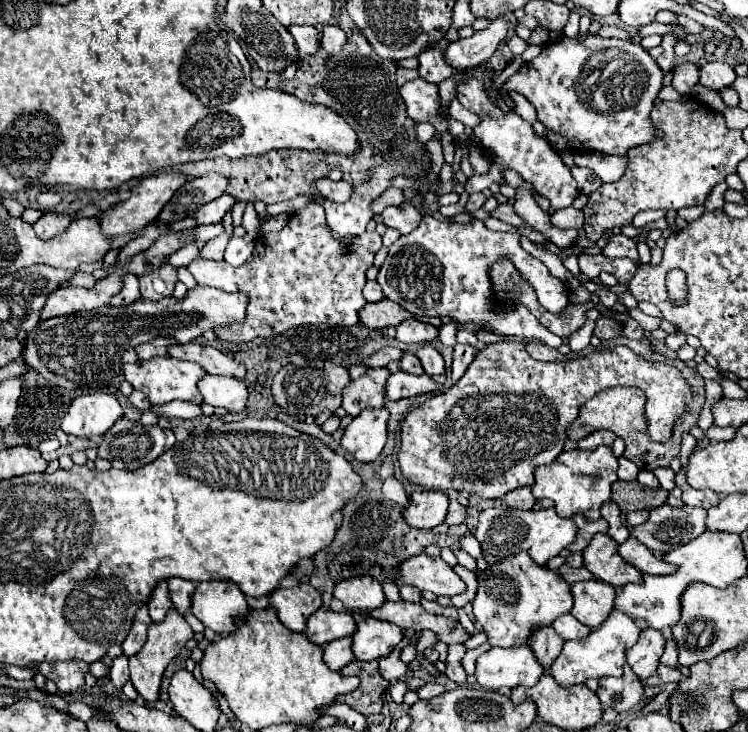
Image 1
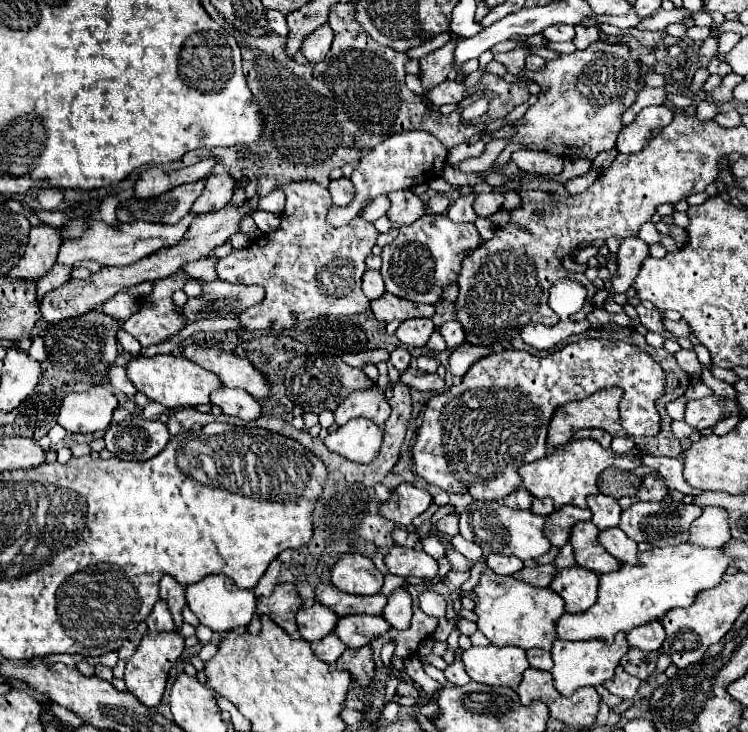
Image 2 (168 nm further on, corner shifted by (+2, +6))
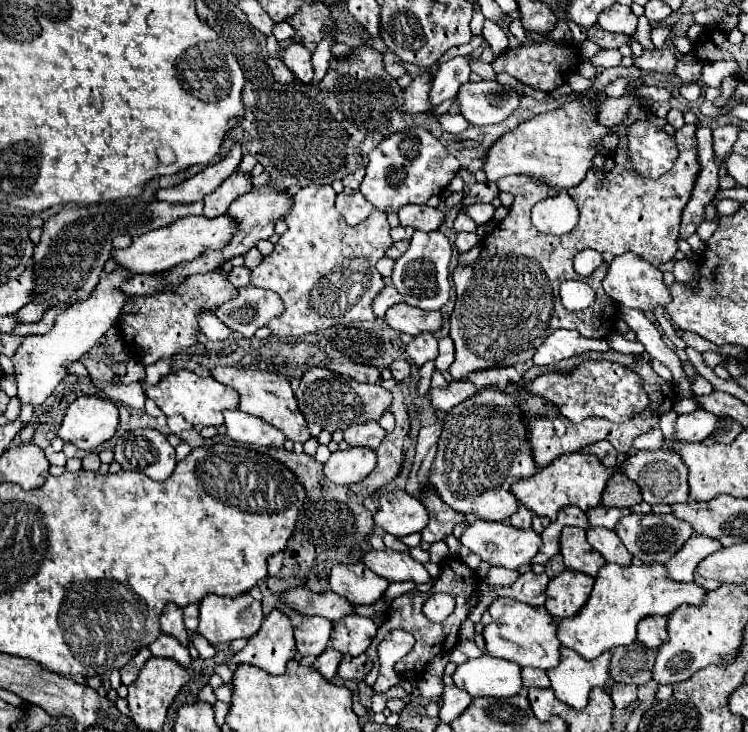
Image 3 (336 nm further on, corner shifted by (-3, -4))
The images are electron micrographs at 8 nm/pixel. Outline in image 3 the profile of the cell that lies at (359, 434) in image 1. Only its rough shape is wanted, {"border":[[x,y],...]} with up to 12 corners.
{"border":[[358,446],[336,450],[324,474],[338,486],[364,480],[376,454]]}

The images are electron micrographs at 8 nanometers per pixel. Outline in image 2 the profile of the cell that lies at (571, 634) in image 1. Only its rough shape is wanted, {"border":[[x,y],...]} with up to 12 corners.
{"border":[[697,544],[653,548],[599,576],[561,640],[611,640],[721,582],[731,560]]}

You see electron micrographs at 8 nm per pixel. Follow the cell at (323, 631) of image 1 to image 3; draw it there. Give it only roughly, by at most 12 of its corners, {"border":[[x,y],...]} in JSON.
{"border":[[304,616],[294,630],[300,656],[320,656],[332,622]]}

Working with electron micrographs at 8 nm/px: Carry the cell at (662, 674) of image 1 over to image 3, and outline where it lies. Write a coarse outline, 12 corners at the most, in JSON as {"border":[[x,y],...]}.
{"border":[[638,640],[612,650],[610,678],[652,680],[656,650]]}

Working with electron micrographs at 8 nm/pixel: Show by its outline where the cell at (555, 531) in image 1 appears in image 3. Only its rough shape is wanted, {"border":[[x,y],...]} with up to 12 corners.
{"border":[[474,520],[460,542],[490,566],[518,570],[542,544],[532,528]]}

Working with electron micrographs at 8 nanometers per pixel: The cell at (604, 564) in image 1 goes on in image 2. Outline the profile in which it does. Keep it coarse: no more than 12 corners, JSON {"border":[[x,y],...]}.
{"border":[[593,522],[575,524],[569,542],[579,566],[597,574],[621,562],[601,546]]}

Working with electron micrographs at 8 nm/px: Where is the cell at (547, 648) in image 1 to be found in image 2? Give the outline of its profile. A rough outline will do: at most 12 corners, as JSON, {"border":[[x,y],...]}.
{"border":[[529,648],[527,658],[531,668],[551,670],[551,652]]}

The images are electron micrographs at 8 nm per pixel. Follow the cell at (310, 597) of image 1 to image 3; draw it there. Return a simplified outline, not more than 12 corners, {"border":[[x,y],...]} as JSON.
{"border":[[280,610],[230,660],[284,674],[294,628]]}

